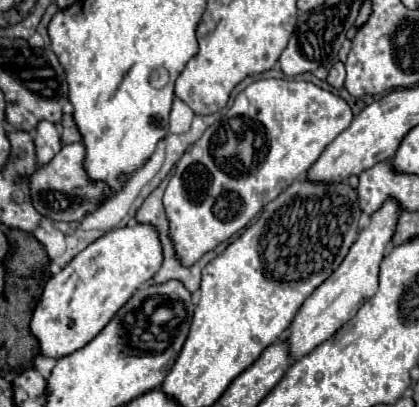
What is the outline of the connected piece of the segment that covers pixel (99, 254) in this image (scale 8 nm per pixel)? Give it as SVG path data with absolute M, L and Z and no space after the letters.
M133 224L117 228L89 244L59 274L51 276L33 310L31 332L37 336L41 356L65 358L89 344L133 292L159 270L161 244L153 226Z

